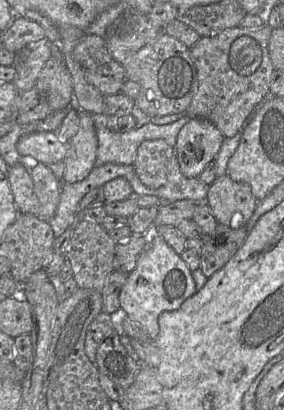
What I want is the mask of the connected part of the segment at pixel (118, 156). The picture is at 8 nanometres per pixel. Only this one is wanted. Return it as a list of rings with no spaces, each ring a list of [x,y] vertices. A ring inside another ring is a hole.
[[[187,115],[167,125],[145,124],[126,132],[114,132],[107,126],[106,116],[94,116],[98,147],[95,167],[106,163],[132,165],[138,146],[146,140],[162,139],[175,147],[180,129],[191,119]]]

